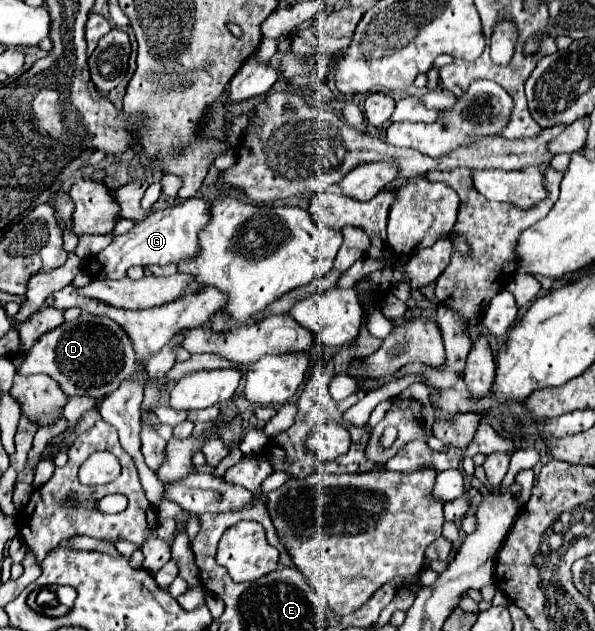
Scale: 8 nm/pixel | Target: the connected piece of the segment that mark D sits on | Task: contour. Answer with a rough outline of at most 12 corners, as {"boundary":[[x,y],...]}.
{"boundary":[[105,316],[45,332],[21,374],[103,398],[141,372]]}

